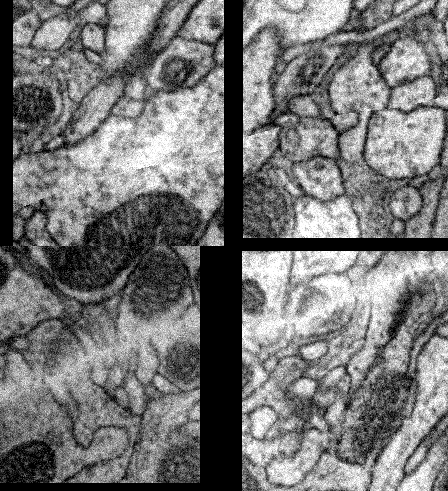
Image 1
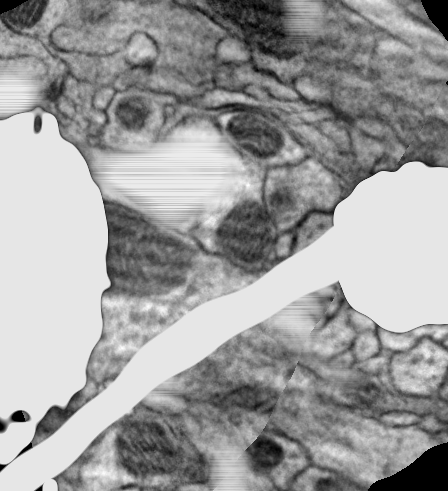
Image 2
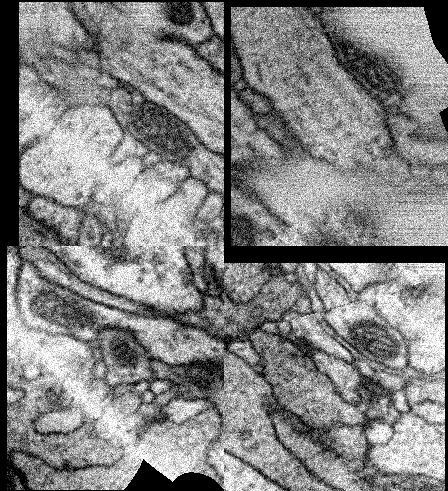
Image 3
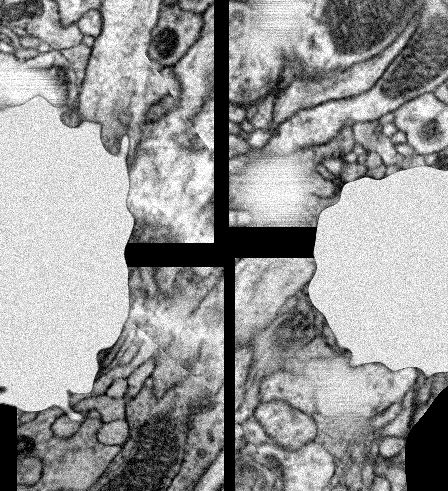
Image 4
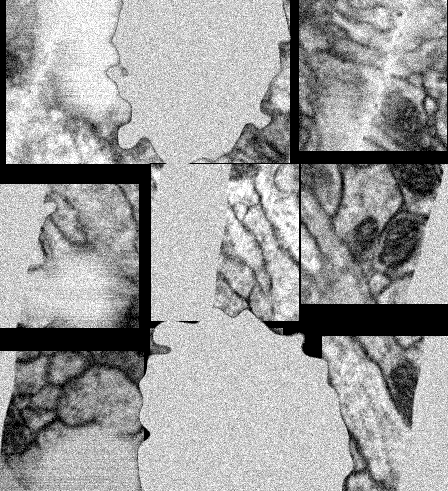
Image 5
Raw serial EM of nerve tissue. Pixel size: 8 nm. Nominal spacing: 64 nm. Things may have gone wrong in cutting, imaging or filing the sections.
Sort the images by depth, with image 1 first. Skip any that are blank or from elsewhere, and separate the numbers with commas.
1, 2, 4, 3, 5

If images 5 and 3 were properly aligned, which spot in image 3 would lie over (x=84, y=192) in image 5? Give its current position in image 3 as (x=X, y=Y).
(x=317, y=394)

